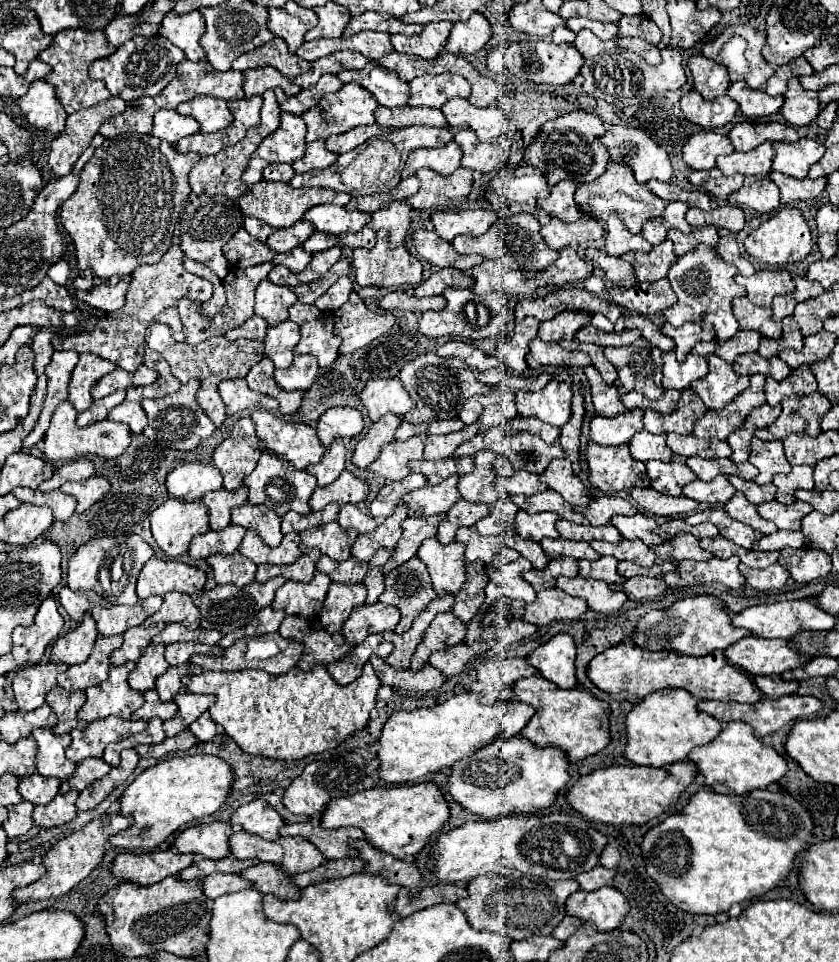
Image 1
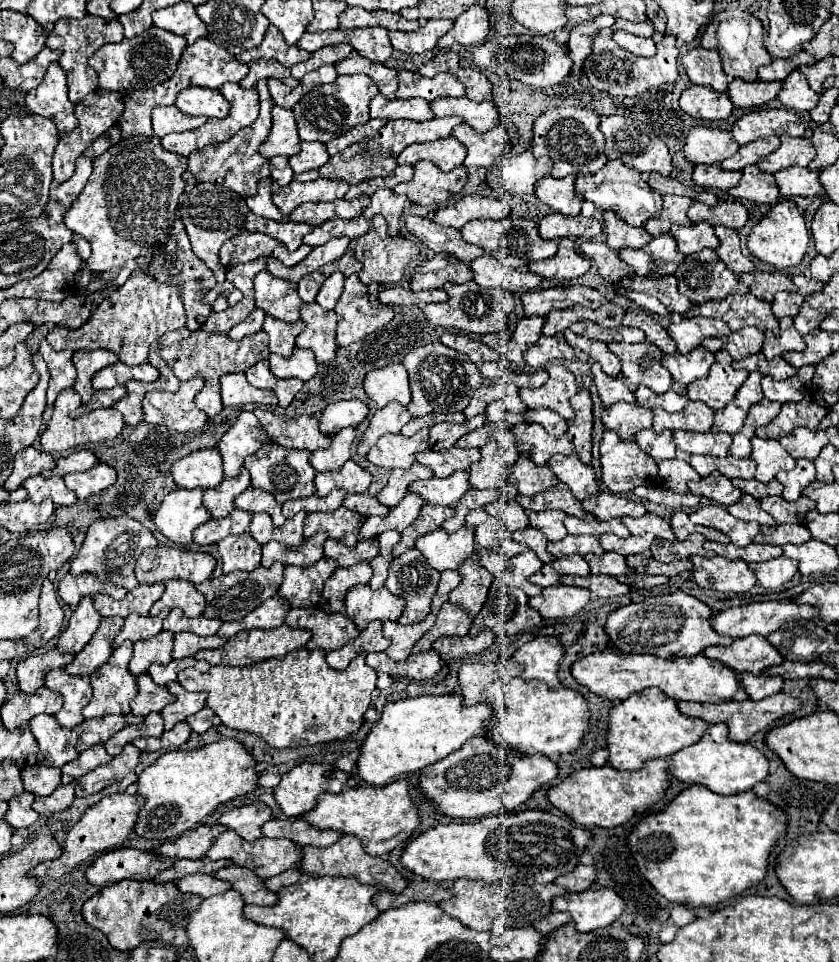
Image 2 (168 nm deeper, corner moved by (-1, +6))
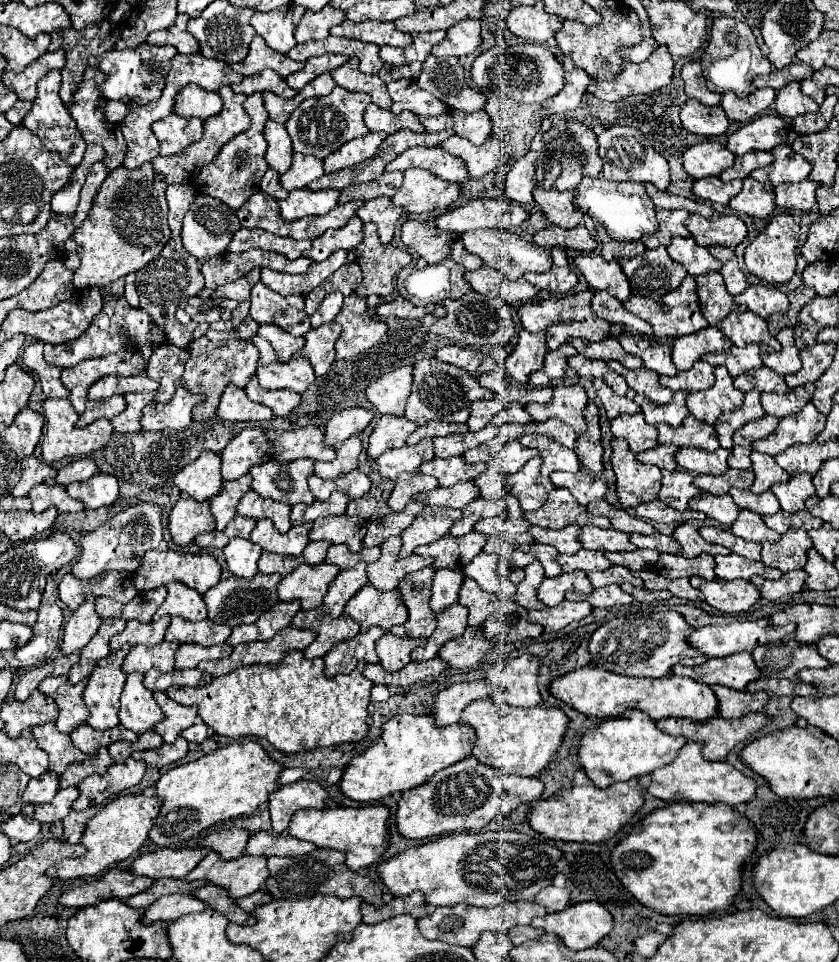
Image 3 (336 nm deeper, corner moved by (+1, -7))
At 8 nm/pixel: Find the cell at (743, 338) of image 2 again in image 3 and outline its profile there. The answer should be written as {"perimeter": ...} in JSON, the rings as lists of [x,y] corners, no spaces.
{"perimeter":[[[748,344],[748,346],[732,346],[728,352],[726,352],[726,362],[724,366],[728,368],[728,372],[736,378],[744,372],[750,372],[750,370],[756,370],[762,366],[762,360],[760,360],[760,354],[758,354],[758,344]]]}

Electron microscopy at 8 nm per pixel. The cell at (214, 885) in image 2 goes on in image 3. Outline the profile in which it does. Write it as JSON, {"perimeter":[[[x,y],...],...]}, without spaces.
{"perimeter":[[[168,894],[156,900],[156,904],[152,904],[148,910],[144,910],[142,914],[142,924],[154,924],[158,920],[162,922],[172,922],[178,916],[184,914],[192,914],[192,912],[202,912],[204,904],[198,904],[200,900],[196,900],[190,894]]]}

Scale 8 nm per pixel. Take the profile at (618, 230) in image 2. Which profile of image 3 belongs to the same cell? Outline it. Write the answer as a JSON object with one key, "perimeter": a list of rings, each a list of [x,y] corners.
{"perimeter":[[[596,226],[596,236],[602,242],[604,260],[616,260],[616,258],[624,258],[624,256],[638,256],[638,254],[642,254],[646,250],[642,240],[636,240],[636,242],[612,240],[602,226]]]}

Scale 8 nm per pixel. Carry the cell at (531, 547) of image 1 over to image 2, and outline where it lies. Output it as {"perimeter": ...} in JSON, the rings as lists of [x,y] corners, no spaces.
{"perimeter":[[[526,527],[524,531],[518,531],[518,533],[514,533],[512,537],[514,537],[516,541],[528,545],[528,549],[532,549],[532,551],[538,555],[538,559],[540,559],[542,563],[552,563],[552,561],[554,561],[554,557],[546,551],[546,543],[548,543],[548,539],[546,539],[538,529]]]}

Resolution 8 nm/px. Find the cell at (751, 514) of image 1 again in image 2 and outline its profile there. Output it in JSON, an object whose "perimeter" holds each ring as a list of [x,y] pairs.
{"perimeter":[[[746,493],[742,495],[742,499],[738,503],[730,505],[728,511],[730,511],[730,515],[734,515],[736,519],[742,519],[742,521],[756,521],[760,525],[776,525],[776,519],[760,507],[760,501]]]}

